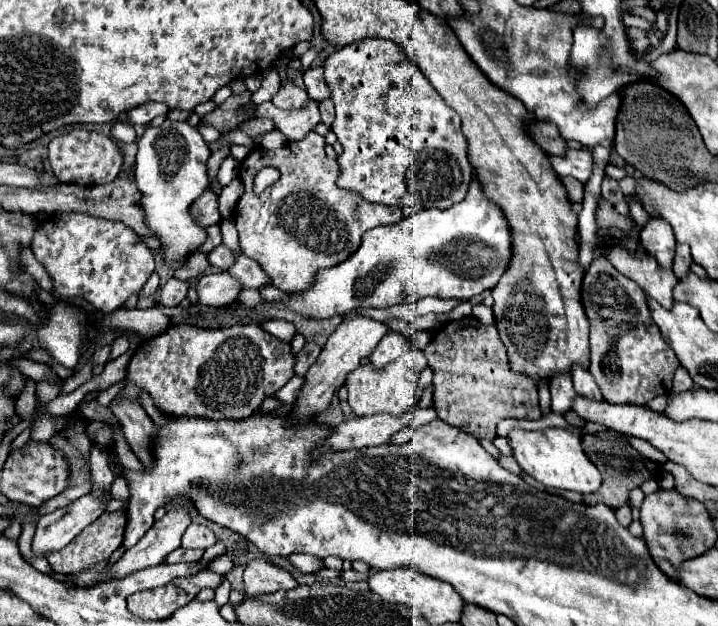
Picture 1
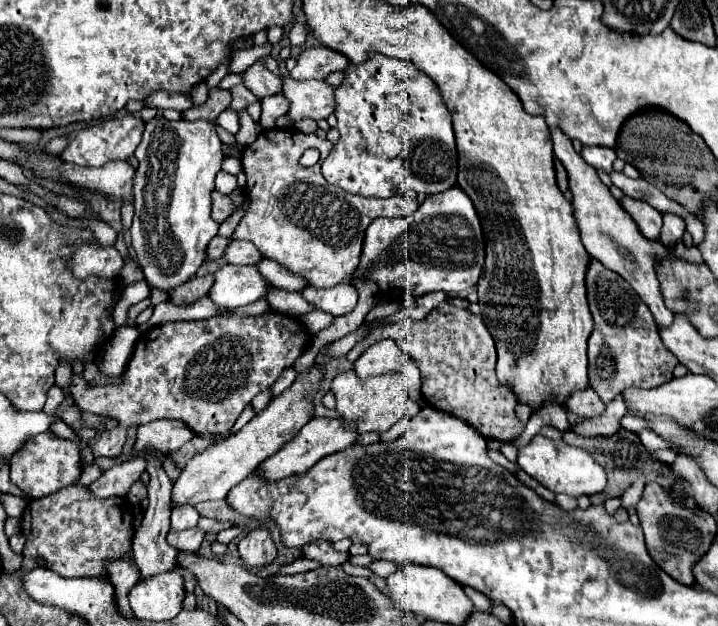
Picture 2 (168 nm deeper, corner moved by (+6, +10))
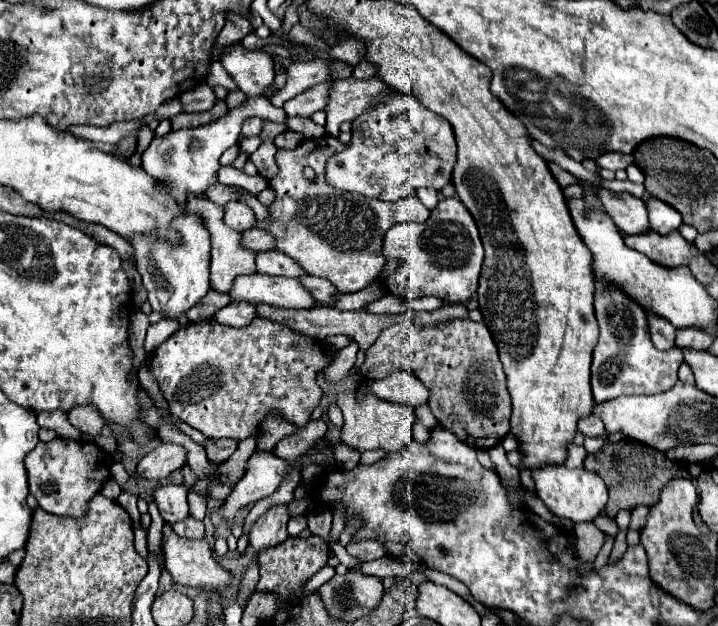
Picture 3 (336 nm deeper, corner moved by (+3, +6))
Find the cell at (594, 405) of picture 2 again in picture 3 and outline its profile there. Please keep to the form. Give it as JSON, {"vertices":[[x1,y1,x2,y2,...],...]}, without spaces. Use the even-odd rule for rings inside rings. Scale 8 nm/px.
{"vertices":[[590,414,578,420,578,430,584,436,600,436,604,432,604,422,596,414]]}

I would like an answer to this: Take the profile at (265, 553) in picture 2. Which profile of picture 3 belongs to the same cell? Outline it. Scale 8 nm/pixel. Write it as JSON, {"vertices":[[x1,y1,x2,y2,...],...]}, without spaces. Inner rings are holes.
{"vertices":[[286,506,270,508,266,514,262,514,254,522,254,526,250,530,250,546,256,552,262,552,266,548,282,544,288,538,288,532,286,532,288,520,290,520,290,516,288,516]]}

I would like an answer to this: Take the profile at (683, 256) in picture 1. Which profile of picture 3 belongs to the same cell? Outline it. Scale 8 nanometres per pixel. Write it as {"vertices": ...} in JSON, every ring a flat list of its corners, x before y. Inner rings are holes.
{"vertices":[[646,198,646,206,648,206,648,216,650,216,650,228,654,232,668,234,668,232,674,232,680,228,680,224,682,224,680,212,676,212,666,202,656,200,656,198]]}

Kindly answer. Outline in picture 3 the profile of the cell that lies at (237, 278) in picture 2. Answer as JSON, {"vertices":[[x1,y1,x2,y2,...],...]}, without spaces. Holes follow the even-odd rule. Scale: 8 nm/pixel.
{"vertices":[[268,274,236,276,230,300,248,304,272,304,280,308,312,308,316,304,316,300,298,280]]}

